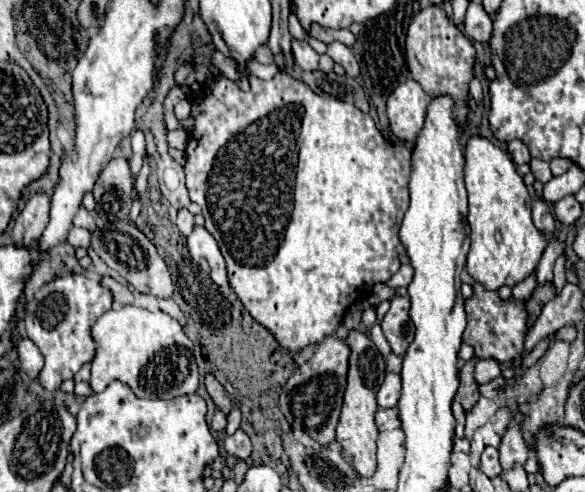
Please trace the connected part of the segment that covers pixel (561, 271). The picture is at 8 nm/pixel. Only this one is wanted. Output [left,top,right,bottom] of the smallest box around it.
[555,254,567,292]

